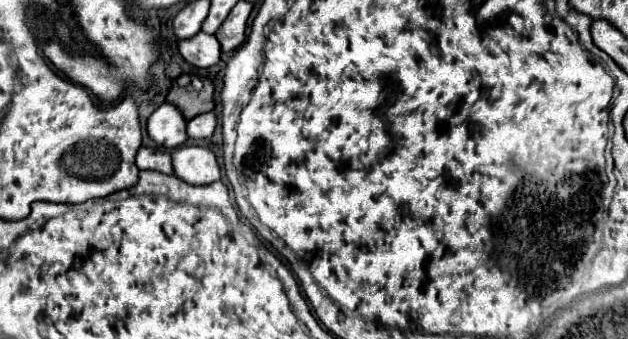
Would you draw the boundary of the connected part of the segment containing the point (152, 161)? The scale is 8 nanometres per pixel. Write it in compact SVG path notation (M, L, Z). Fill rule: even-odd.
M142 146L138 150L136 166L140 170L156 170L156 172L162 172L162 174L172 174L174 172L170 152L156 150L156 148L146 148L146 146Z

